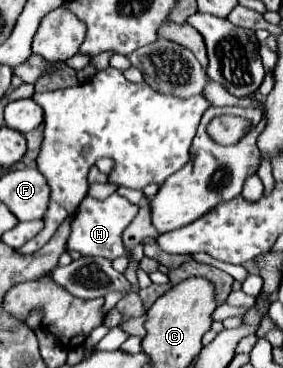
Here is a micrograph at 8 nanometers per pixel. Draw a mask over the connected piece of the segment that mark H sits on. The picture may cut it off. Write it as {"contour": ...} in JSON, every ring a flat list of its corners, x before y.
{"contour":[[112,193,110,197,106,197,104,201,98,199,82,199,74,221,72,221,72,231,68,237,68,249,74,249,82,255,90,255,90,257,106,257,110,261,114,261,116,257,128,257,128,249,122,241,122,233,124,229,132,223,132,219,138,213,138,205,130,203,126,197]]}

